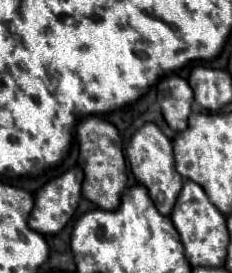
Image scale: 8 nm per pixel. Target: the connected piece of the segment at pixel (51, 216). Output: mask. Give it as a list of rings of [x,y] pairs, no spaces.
[[[72,168],[62,176],[50,180],[36,194],[36,202],[28,218],[28,226],[42,236],[58,234],[78,208],[82,180],[84,180],[84,172],[80,168]]]

